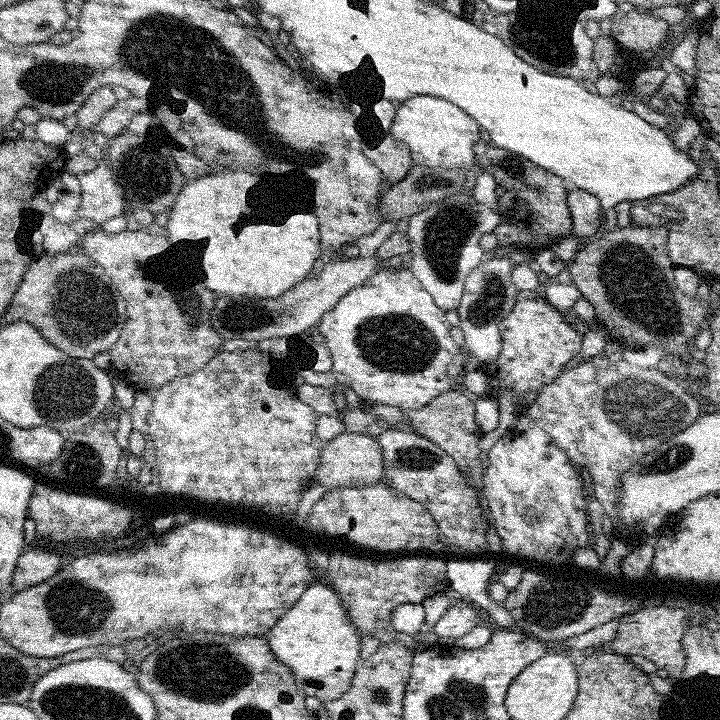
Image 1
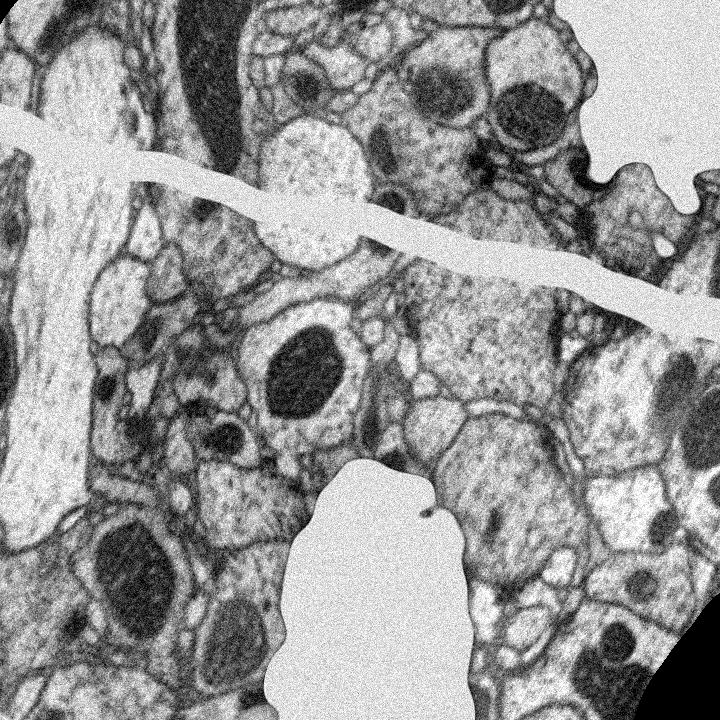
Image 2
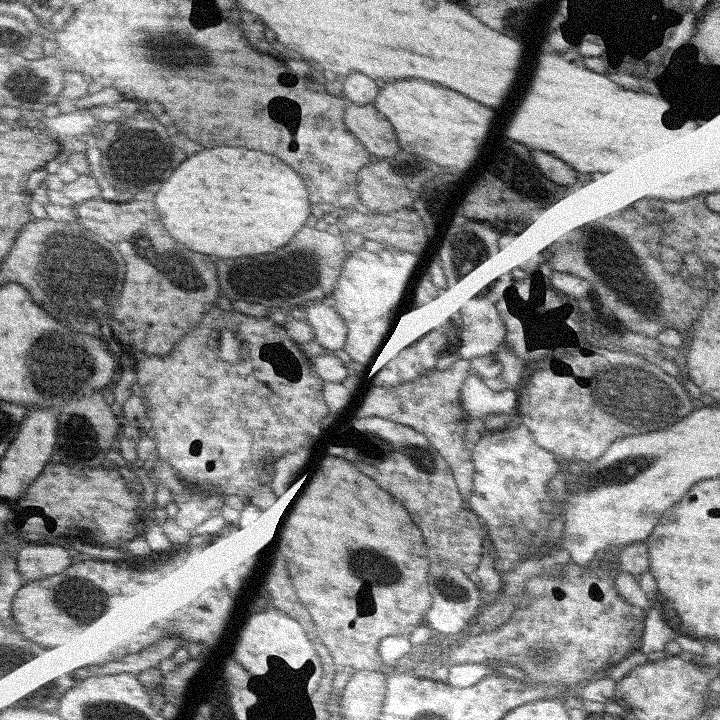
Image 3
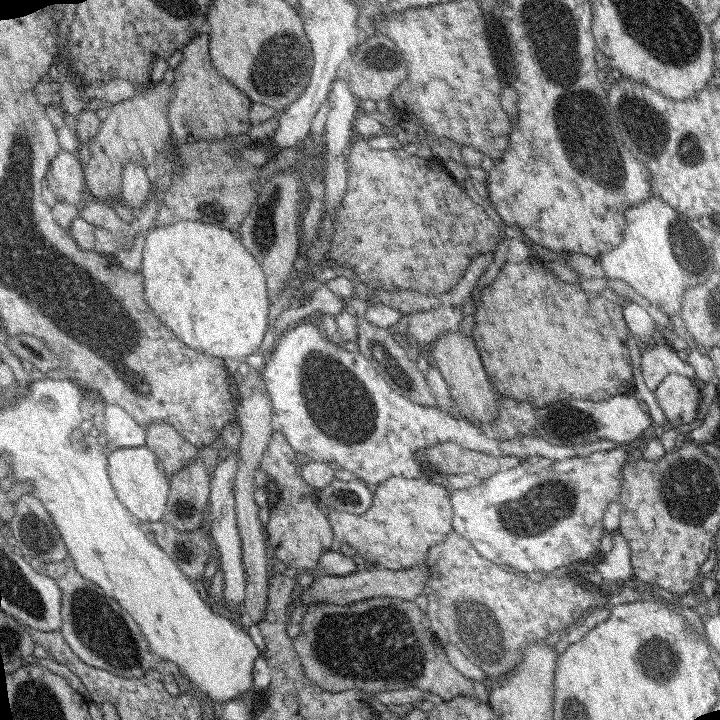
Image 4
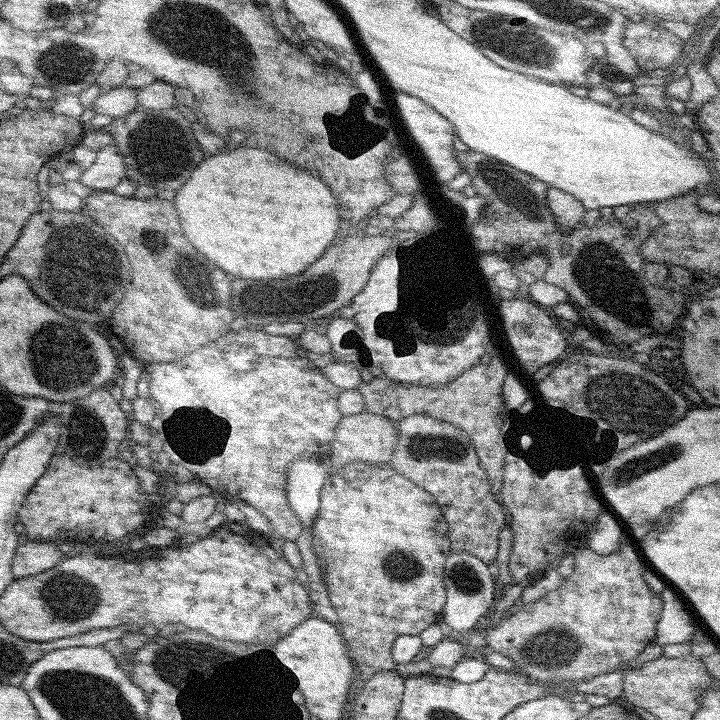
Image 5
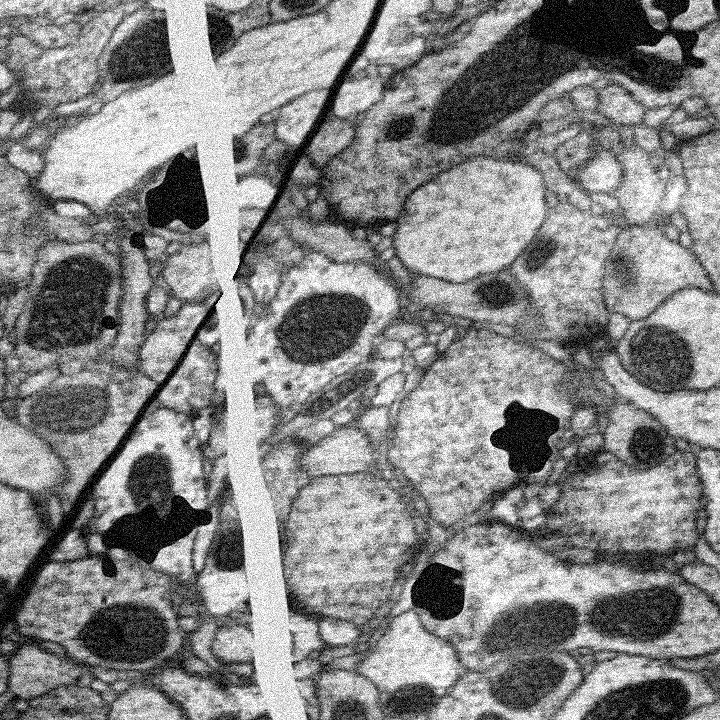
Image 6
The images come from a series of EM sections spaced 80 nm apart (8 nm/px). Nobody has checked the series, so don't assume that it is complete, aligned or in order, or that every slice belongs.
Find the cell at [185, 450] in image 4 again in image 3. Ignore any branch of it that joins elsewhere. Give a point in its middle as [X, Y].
[372, 128]

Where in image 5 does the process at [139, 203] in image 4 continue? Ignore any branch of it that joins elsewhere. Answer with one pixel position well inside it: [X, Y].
[103, 176]

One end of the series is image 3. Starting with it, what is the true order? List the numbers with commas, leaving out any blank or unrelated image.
3, 5, 1, 2, 6, 4

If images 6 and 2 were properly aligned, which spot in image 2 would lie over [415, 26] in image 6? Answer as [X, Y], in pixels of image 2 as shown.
[129, 105]

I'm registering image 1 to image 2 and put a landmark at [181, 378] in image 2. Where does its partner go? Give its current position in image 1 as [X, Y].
[462, 238]

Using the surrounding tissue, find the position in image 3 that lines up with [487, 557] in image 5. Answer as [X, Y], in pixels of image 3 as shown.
[469, 564]

